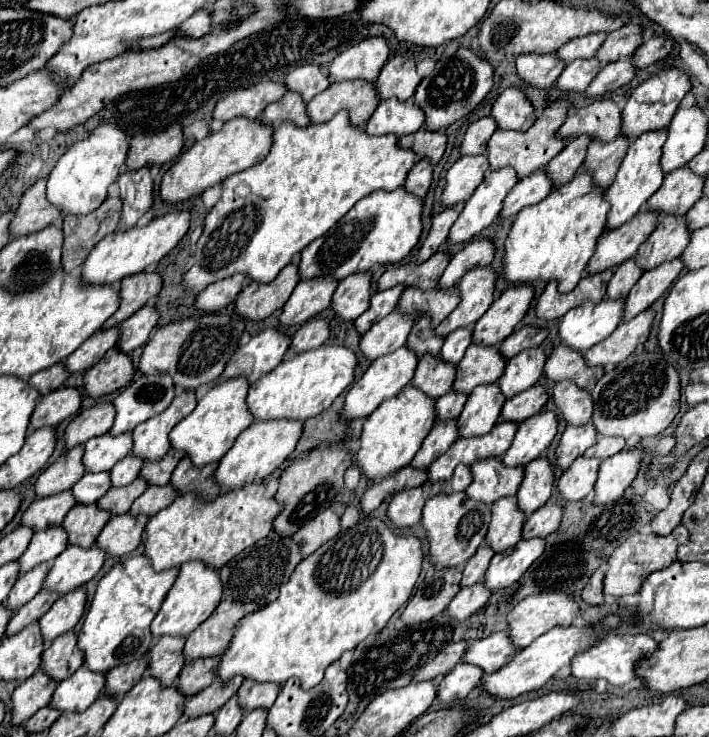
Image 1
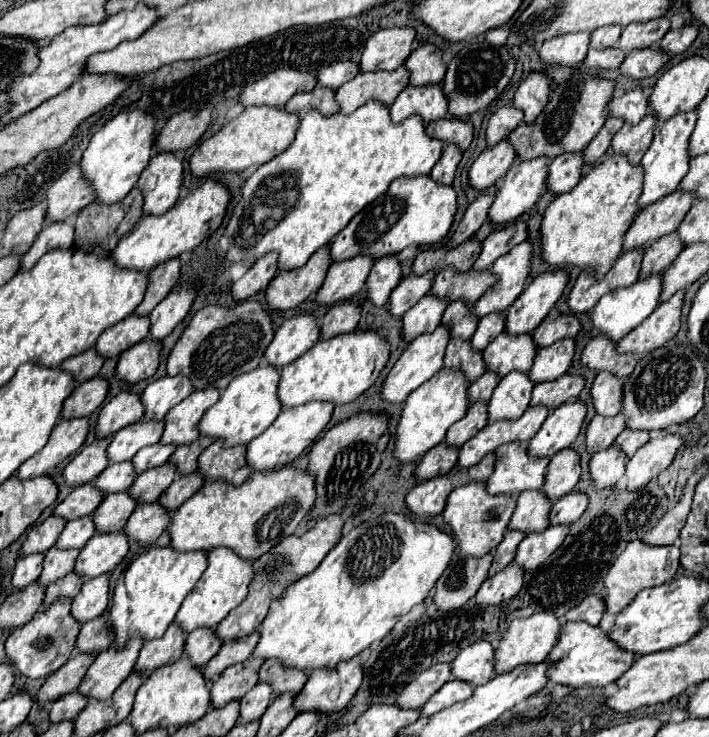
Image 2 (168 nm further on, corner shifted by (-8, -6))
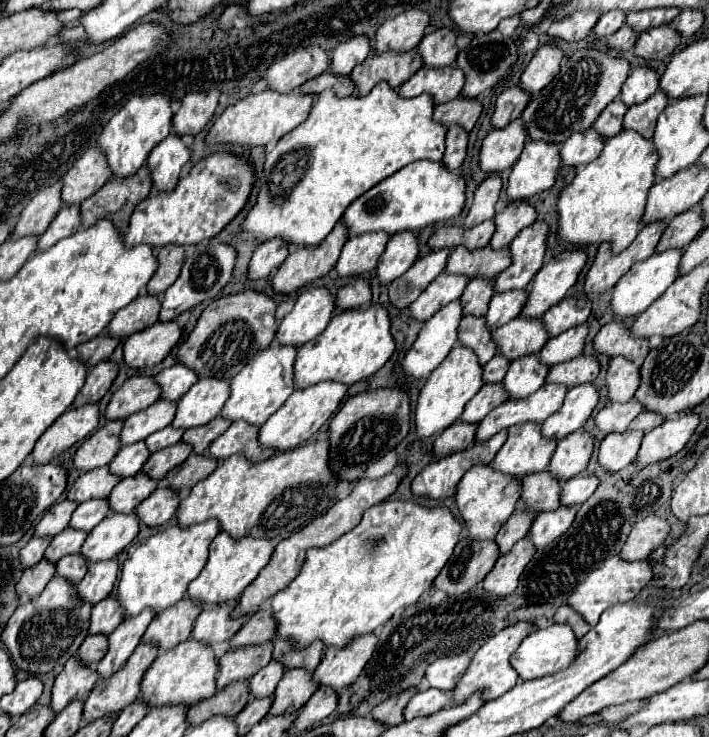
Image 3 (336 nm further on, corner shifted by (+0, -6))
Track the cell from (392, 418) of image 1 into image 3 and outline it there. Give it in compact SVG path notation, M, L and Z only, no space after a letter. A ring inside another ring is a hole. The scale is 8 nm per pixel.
M454 345L448 357L430 373L424 387L420 389L416 409L414 409L414 421L416 421L416 437L428 439L432 435L442 433L446 427L456 423L466 407L466 403L480 391L482 383L482 367L476 361L474 351L464 349L462 345Z

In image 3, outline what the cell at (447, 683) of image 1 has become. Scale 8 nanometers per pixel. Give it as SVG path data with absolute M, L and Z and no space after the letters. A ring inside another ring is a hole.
M424 689L416 693L410 703L404 709L404 719L416 719L422 715L432 715L434 711L440 711L442 707L448 707L452 703L452 691L440 691L440 689Z

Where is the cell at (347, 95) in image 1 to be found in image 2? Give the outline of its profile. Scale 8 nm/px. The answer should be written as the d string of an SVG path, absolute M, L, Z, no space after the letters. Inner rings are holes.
M404 65L394 71L360 71L352 81L338 89L340 113L352 113L368 99L378 99L386 105L392 105L408 81L410 71Z

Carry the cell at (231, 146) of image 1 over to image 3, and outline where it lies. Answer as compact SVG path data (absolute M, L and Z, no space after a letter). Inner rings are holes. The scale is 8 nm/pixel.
M262 91L256 95L248 95L240 99L238 103L230 105L210 127L206 135L206 145L238 145L238 147L266 147L268 143L276 143L286 133L290 133L294 127L298 127L308 111L312 107L312 97L298 95L298 91L292 91L290 95L274 93L274 91Z

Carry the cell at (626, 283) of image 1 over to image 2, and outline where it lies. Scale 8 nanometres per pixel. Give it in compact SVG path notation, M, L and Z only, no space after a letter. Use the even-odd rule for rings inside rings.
M670 233L660 237L658 241L654 241L646 253L644 253L644 261L642 261L642 271L640 271L640 279L650 277L654 273L664 271L666 267L670 267L670 263L680 255L680 251L684 249L684 243L678 239L678 235Z

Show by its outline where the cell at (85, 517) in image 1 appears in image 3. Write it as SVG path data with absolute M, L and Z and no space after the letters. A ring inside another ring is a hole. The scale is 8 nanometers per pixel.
M138 473L138 477L120 479L120 483L112 489L112 493L108 497L110 511L128 515L130 511L136 509L136 505L140 501L144 501L156 489L156 485L158 485L156 481L144 477L142 473Z

